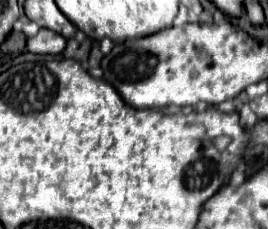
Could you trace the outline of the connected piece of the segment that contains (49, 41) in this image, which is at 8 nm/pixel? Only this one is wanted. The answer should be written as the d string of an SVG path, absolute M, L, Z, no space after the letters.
M40 28L36 36L28 38L28 50L34 54L60 54L64 48L66 40L48 28Z

